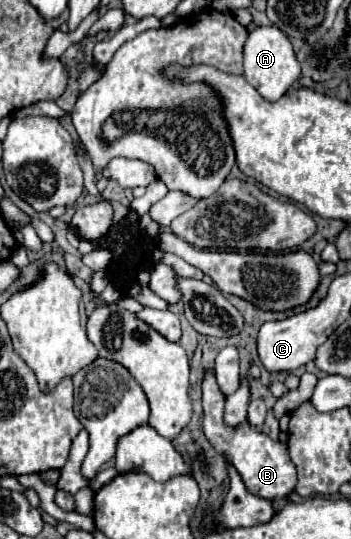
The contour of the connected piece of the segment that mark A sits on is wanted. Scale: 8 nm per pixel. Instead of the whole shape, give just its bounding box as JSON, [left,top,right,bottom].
[243,27,301,103]

